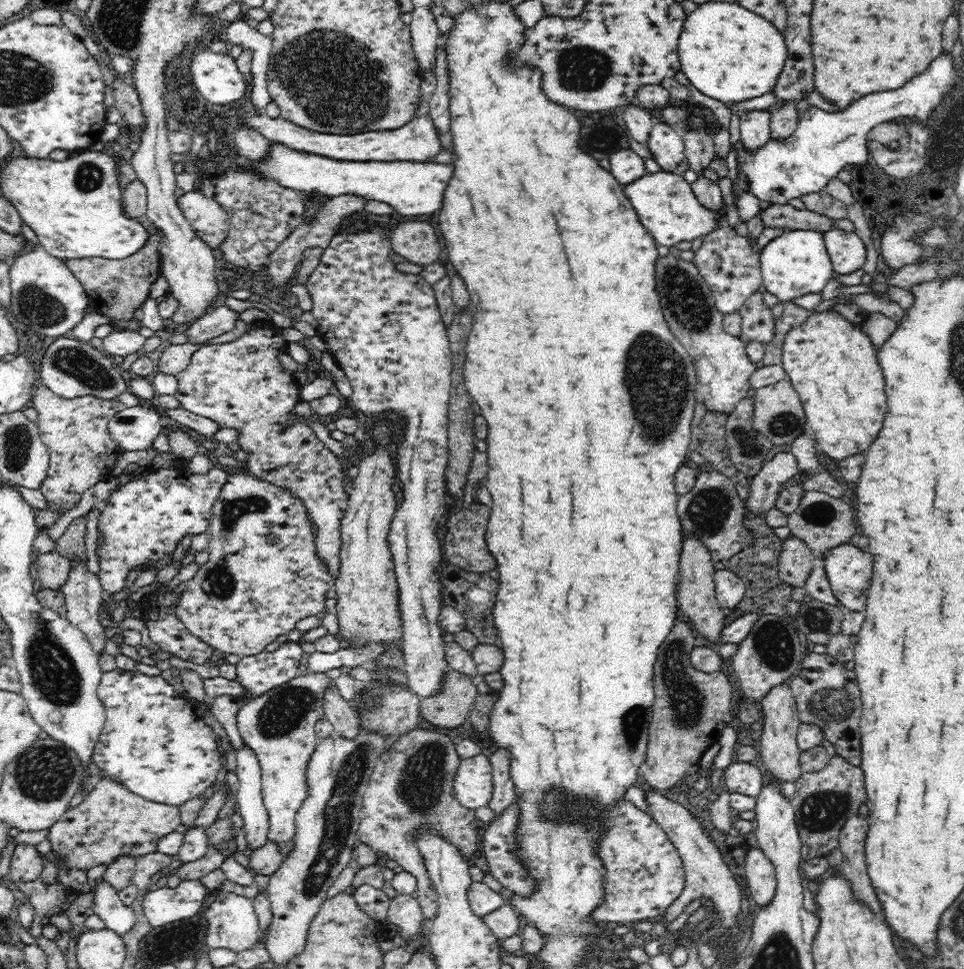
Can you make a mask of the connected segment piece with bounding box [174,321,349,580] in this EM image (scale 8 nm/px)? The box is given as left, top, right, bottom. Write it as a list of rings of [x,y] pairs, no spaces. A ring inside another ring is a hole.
[[[252,322],[250,324],[250,329],[240,336],[238,339],[230,342],[219,343],[219,344],[204,344],[194,352],[191,356],[191,361],[189,365],[182,369],[178,374],[176,374],[176,381],[178,381],[178,390],[174,396],[181,403],[181,407],[197,415],[202,415],[206,418],[210,418],[220,425],[221,428],[235,428],[238,431],[237,442],[240,443],[241,448],[244,449],[249,454],[249,458],[244,462],[243,467],[246,468],[248,474],[254,475],[258,479],[264,479],[278,487],[284,487],[292,491],[292,495],[300,498],[300,501],[306,505],[306,509],[309,511],[311,516],[311,524],[317,527],[317,536],[316,536],[316,549],[318,555],[321,557],[321,560],[325,562],[328,566],[328,571],[336,578],[338,578],[339,567],[340,567],[340,548],[342,548],[342,537],[340,537],[340,520],[344,518],[344,512],[346,512],[346,507],[348,504],[349,494],[344,491],[344,485],[348,482],[346,472],[341,468],[341,463],[339,457],[337,457],[334,452],[330,451],[328,447],[316,437],[316,433],[312,431],[312,428],[308,426],[308,420],[304,417],[296,415],[296,418],[293,419],[293,424],[288,426],[288,414],[296,414],[294,412],[294,405],[302,400],[301,398],[301,387],[297,383],[294,375],[283,369],[281,362],[279,362],[280,356],[285,354],[285,348],[288,344],[288,341],[284,339],[284,336],[281,333],[282,328],[274,326],[273,322]],[[266,464],[274,464],[274,468],[266,470]]]

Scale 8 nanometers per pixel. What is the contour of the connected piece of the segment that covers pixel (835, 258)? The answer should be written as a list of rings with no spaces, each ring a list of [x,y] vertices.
[[[830,229],[824,233],[824,244],[838,274],[856,272],[866,262],[866,246],[854,231]]]

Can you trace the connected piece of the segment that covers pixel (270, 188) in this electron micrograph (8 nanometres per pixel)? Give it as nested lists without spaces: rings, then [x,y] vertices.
[[[244,165],[228,168],[220,178],[204,178],[197,189],[212,197],[228,213],[229,233],[219,249],[226,262],[236,267],[257,271],[268,266],[272,250],[276,250],[304,218],[305,202],[301,192],[281,186]]]

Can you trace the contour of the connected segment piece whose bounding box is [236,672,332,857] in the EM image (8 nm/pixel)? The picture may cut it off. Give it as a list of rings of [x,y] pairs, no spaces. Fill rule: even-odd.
[[[308,672],[306,675],[297,676],[290,682],[276,686],[268,690],[262,696],[248,698],[240,704],[240,710],[236,716],[237,727],[244,745],[256,753],[260,770],[262,771],[262,795],[268,817],[270,817],[270,830],[268,830],[268,841],[278,843],[280,851],[284,857],[287,855],[285,842],[291,842],[293,847],[293,836],[295,835],[295,814],[304,800],[308,798],[308,789],[306,782],[306,767],[310,760],[312,751],[320,742],[315,731],[315,724],[319,718],[324,717],[324,691],[332,682],[326,673]]]

